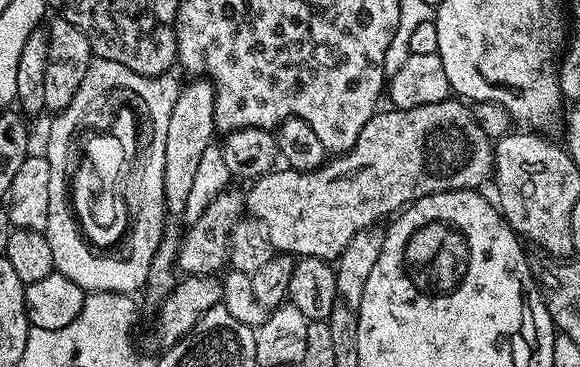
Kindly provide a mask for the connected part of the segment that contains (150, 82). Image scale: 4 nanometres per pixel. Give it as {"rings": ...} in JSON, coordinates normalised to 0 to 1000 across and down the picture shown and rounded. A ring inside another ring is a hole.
{"rings":[[[157,161],[152,202],[145,202],[145,223],[138,223],[138,245],[131,245],[131,262],[114,292],[114,302],[95,313],[86,338],[86,373],[79,381],[76,422],[83,452],[90,463],[90,485],[83,485],[83,616],[79,646],[83,670],[90,670],[90,714],[93,738],[102,741],[110,757],[124,757],[150,798],[157,796],[214,796],[231,801],[231,793],[250,787],[255,736],[262,725],[262,703],[276,670],[283,624],[278,610],[290,597],[283,518],[279,515],[279,466],[283,463],[283,384],[290,368],[290,322],[297,311],[297,289],[303,278],[310,248],[309,221],[298,218],[298,204],[250,207],[234,202],[234,191],[221,191],[221,180],[207,180],[207,169],[186,169],[184,163]],[[207,229],[231,240],[233,251],[243,251],[259,283],[259,305],[266,313],[271,338],[271,368],[266,379],[266,414],[259,414],[259,458],[252,458],[252,480],[245,469],[231,469],[231,436],[217,436],[224,425],[224,392],[238,392],[238,381],[224,381],[224,371],[200,376],[200,387],[186,387],[186,403],[152,403],[162,420],[162,436],[179,436],[190,447],[190,485],[200,490],[200,523],[197,540],[210,545],[214,556],[214,616],[203,638],[207,670],[200,670],[200,692],[186,681],[186,698],[174,698],[145,670],[143,651],[136,651],[131,616],[114,567],[110,512],[131,507],[131,490],[138,485],[138,458],[110,474],[114,409],[124,376],[122,351],[129,330],[155,300],[155,289],[166,281],[179,259],[198,253]]]}

